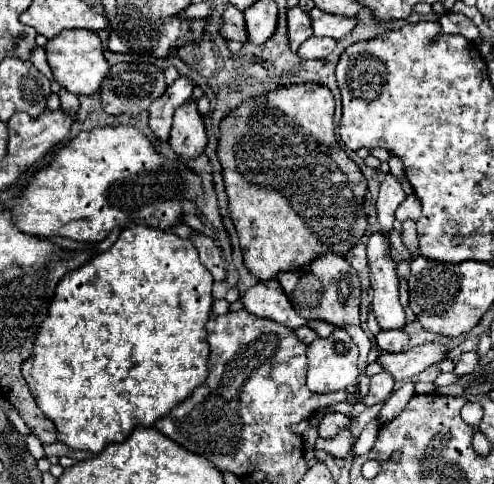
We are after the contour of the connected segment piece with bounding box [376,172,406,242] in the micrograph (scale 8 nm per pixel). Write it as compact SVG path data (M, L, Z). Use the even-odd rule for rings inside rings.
M386 174L384 182L380 184L380 194L378 194L378 202L376 202L376 212L378 212L378 222L384 230L384 238L386 242L390 242L390 230L394 224L394 210L400 206L400 202L404 200L404 190L398 182L398 178L394 174Z

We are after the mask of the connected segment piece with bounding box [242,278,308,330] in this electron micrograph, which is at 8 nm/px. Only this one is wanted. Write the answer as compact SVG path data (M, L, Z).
M276 278L268 280L268 282L258 282L254 288L246 290L246 294L242 296L242 302L244 302L244 308L248 312L252 312L254 316L274 320L292 330L296 330L308 322L296 314L294 306L286 298L286 294Z

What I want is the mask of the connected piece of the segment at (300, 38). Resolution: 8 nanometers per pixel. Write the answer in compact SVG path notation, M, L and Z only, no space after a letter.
M288 8L288 40L290 48L296 52L298 46L312 36L312 26L310 26L310 16L302 8Z

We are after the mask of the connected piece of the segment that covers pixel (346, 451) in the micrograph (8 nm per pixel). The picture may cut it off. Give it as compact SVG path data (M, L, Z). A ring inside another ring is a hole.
M346 426L346 428L344 428L340 434L336 434L334 438L330 438L330 440L318 438L316 444L314 444L314 448L324 450L324 452L332 454L334 458L342 458L342 460L348 460L350 452L352 452L352 446L354 446L354 440L352 440L352 430L350 430L350 426Z

